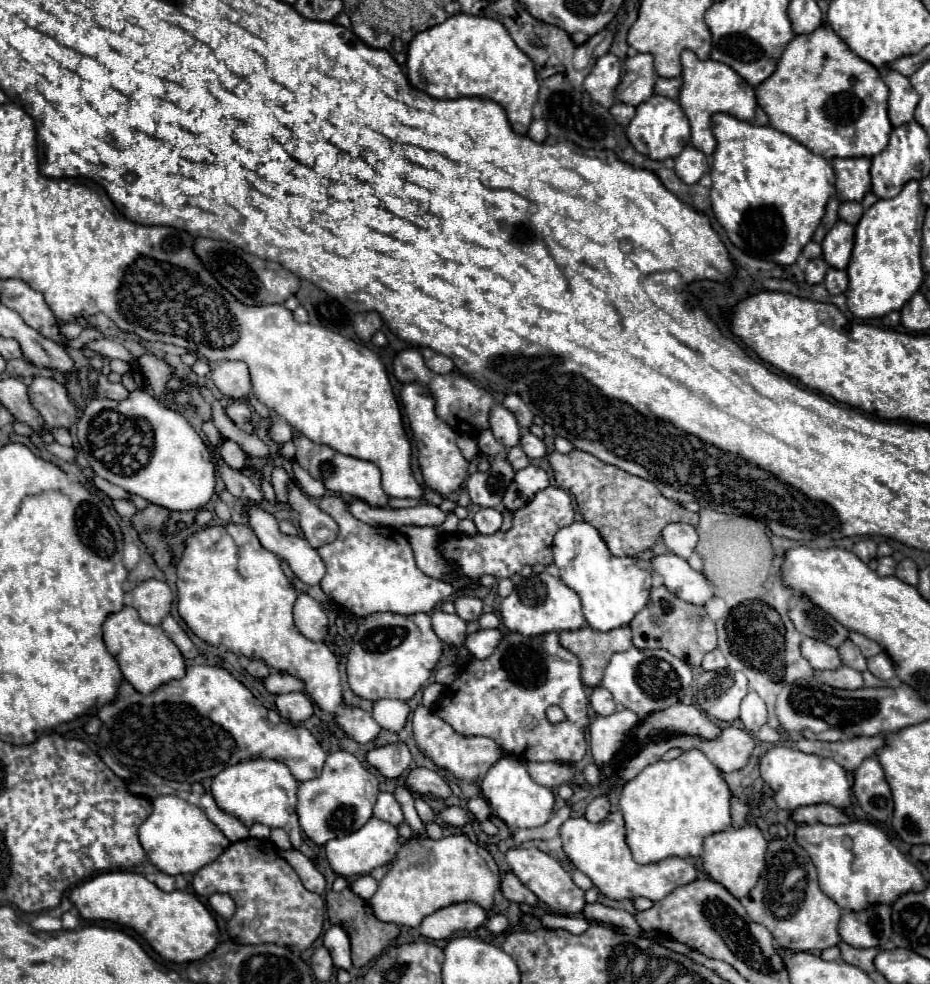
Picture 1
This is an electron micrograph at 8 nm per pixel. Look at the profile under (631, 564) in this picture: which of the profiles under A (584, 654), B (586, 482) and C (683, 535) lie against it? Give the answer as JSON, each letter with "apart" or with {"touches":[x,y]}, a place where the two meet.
{"A":{"touches":[606,630]},"B":{"touches":[605,541]},"C":"apart"}

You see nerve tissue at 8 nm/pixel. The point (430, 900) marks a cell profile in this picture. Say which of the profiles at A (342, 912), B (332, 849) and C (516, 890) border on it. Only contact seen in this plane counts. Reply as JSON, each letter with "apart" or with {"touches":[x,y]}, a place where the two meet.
{"A":{"touches":[378,918]},"B":{"touches":[397,852]},"C":{"touches":[500,883]}}

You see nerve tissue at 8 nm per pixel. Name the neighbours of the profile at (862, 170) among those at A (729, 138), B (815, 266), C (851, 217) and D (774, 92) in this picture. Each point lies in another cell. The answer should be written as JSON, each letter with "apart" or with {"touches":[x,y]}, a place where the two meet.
{"A":{"touches":[834,177]},"B":"apart","C":{"touches":[851,200]},"D":{"touches":[850,157]}}

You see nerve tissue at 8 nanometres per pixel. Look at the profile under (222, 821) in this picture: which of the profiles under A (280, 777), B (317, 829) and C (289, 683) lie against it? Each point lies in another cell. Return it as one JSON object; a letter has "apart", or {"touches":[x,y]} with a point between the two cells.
{"A":{"touches":[227,812]},"B":"apart","C":"apart"}

